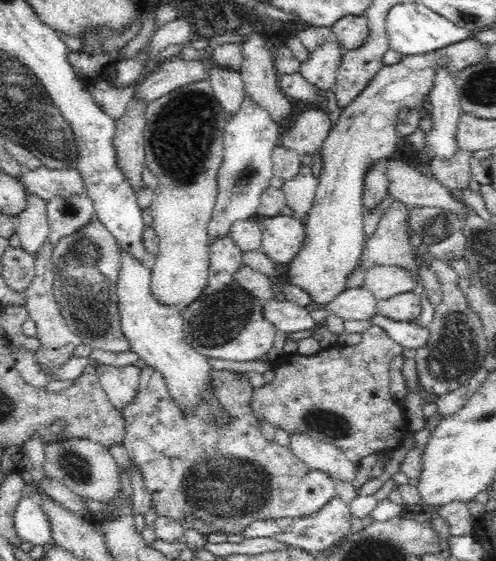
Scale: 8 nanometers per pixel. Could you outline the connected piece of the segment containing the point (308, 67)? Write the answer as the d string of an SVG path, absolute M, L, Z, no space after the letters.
M325 43L318 49L315 49L307 61L300 67L301 76L314 85L320 93L333 90L336 84L337 67L343 61L343 47L334 43Z

